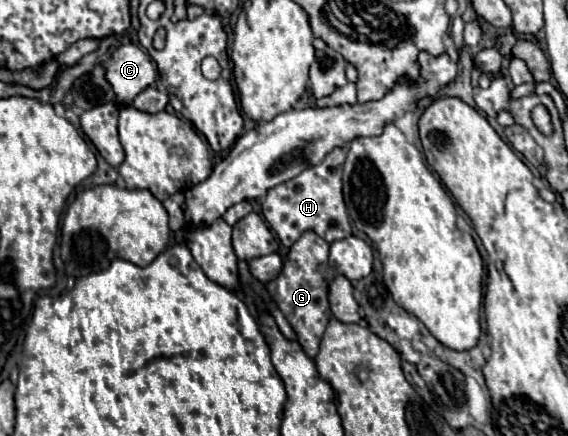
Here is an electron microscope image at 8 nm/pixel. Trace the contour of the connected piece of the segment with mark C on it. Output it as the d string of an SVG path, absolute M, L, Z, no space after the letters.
M125 43L113 51L105 77L115 91L117 105L127 107L143 89L155 83L157 71L141 47Z

